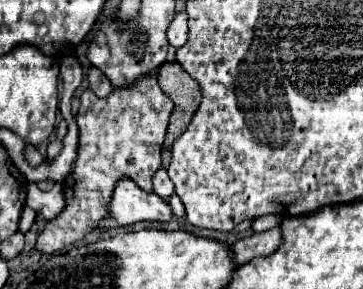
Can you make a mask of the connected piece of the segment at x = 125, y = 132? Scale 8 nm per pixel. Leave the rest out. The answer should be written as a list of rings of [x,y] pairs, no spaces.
[[[145,75],[133,85],[115,89],[109,97],[101,99],[91,89],[85,89],[81,95],[81,105],[77,113],[77,125],[79,125],[79,151],[73,165],[73,171],[63,181],[63,195],[65,195],[65,207],[63,211],[47,221],[45,229],[41,231],[37,239],[37,249],[43,253],[57,253],[67,245],[73,245],[81,241],[91,229],[95,229],[97,221],[107,217],[107,197],[111,195],[109,189],[115,185],[119,177],[131,177],[141,189],[151,191],[151,177],[161,165],[161,147],[167,133],[167,121],[173,111],[173,101],[161,91],[155,77]]]

